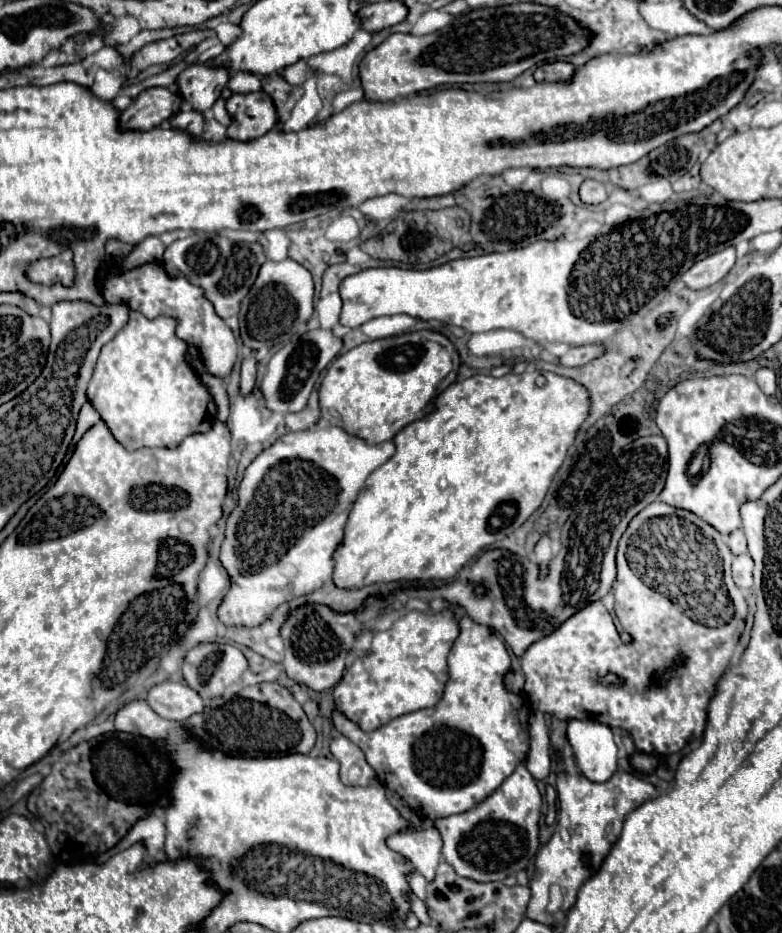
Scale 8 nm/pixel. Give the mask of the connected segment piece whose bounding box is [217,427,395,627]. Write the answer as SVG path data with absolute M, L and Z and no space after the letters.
M341 427L317 431L299 431L283 435L275 445L265 449L245 471L239 485L239 505L227 517L225 541L221 545L221 563L231 575L231 589L219 607L219 619L225 625L261 625L273 609L297 595L307 595L325 585L335 569L333 553L343 543L347 517L365 479L395 453L395 443L385 441L369 445Z

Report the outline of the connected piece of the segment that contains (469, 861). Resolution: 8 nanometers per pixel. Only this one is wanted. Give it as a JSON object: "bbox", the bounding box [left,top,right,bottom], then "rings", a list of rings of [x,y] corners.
{"bbox":[435,765,543,883],"rings":[[[519,765],[513,775],[475,809],[435,821],[435,827],[443,837],[443,859],[457,875],[477,883],[503,881],[509,875],[517,875],[537,855],[541,803],[543,799],[535,779],[525,765]]]}

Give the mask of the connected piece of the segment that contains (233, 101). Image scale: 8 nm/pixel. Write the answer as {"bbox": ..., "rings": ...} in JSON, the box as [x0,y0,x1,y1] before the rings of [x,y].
{"bbox":[227,91,277,141],"rings":[[[263,91],[229,97],[227,111],[231,115],[231,125],[227,129],[229,139],[251,141],[277,127],[273,99]]]}

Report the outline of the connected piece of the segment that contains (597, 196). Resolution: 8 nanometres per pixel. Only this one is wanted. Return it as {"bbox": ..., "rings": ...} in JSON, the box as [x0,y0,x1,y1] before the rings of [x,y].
{"bbox":[579,179,607,205],"rings":[[[585,179],[579,187],[579,197],[583,203],[587,205],[599,205],[607,199],[607,189],[603,183],[593,181],[593,179]]]}

